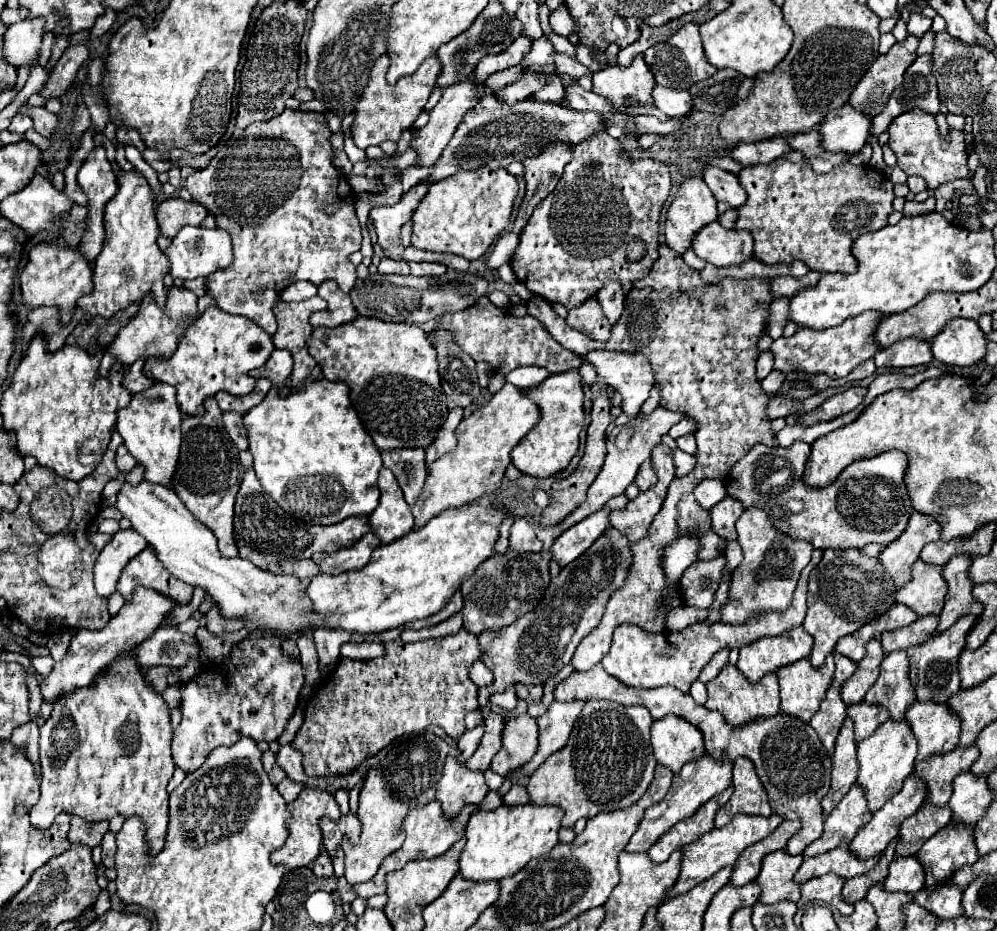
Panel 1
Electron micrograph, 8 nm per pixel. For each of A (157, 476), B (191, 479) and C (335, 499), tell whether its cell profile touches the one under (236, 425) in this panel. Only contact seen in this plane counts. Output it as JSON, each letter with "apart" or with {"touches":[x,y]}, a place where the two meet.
{"A":"apart","B":{"touches":[228,433]},"C":{"touches":[246,432]}}

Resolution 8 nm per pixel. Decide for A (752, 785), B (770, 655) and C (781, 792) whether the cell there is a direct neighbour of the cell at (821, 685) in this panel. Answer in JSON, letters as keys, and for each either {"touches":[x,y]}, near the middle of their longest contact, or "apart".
{"A":"apart","B":{"touches":[792,662]},"C":{"touches":[795,716]}}

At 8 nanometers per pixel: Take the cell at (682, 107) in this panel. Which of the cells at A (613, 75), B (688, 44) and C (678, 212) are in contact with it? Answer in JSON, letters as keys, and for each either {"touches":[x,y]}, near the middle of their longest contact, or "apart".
{"A":{"touches":[655,104]},"B":{"touches":[672,88]},"C":"apart"}

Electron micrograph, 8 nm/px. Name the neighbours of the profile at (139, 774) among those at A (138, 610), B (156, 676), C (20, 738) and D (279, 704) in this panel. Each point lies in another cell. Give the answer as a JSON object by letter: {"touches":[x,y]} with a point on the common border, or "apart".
{"A":{"touches":[69,691]},"B":{"touches":[149,684]},"C":{"touches":[39,754]},"D":{"touches":[171,750]}}

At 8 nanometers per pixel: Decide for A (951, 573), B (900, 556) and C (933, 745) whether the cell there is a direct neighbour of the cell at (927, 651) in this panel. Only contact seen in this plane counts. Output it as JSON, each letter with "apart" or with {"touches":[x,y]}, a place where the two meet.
{"A":{"touches":[955,622]},"B":"apart","C":{"touches":[931,701]}}

